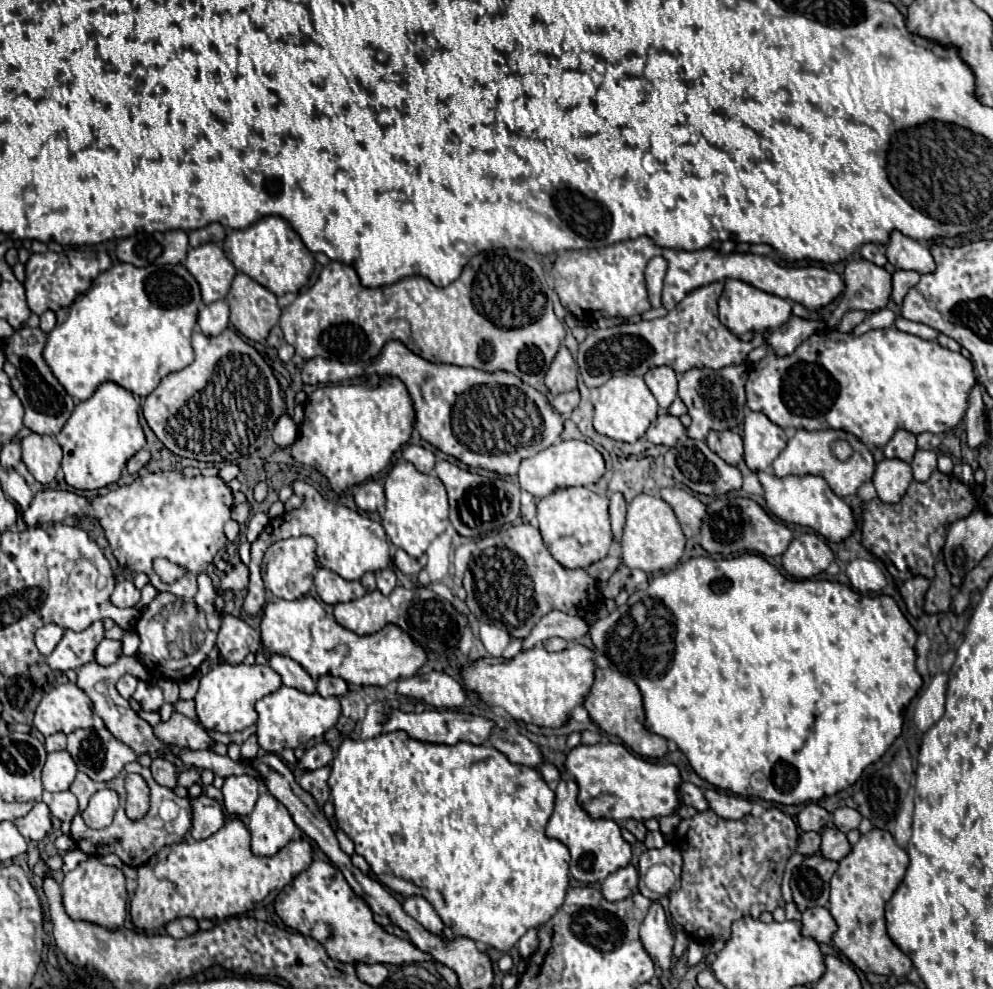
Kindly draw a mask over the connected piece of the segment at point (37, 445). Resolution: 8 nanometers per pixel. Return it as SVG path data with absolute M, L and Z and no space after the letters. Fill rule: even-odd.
M31 433L29 437L21 439L21 457L29 473L39 483L47 485L55 479L55 473L61 467L63 451L53 437Z

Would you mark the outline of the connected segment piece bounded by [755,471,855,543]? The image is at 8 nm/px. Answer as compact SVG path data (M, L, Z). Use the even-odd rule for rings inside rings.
M755 471L755 475L759 483L763 485L763 491L765 491L763 497L765 497L767 509L779 519L783 519L785 523L797 523L797 525L811 527L817 533L821 533L825 539L835 541L835 543L847 539L853 533L855 521L853 521L853 513L849 505L843 503L843 499L837 497L829 489L823 477L817 477L817 475L775 477L773 473L767 473L767 471Z

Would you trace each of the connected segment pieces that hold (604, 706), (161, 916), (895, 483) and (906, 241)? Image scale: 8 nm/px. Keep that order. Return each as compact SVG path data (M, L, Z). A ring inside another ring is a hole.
M595 669L595 681L591 685L591 691L587 693L583 707L587 709L593 723L597 723L605 733L619 737L631 751L635 751L641 757L659 759L667 753L667 739L649 733L643 727L645 713L643 713L643 699L639 687L625 675L613 669Z
M231 819L203 841L165 845L137 869L137 891L129 909L135 927L159 931L177 917L225 919L245 913L249 911L249 903L265 899L273 889L283 889L313 861L313 849L307 839L289 841L273 857L253 855L249 841L251 835L245 823L241 819Z
M883 459L877 463L873 473L873 487L877 489L879 499L885 503L897 503L905 495L911 481L911 465L905 461Z
M891 231L889 243L885 245L885 257L897 269L913 269L919 273L931 273L935 269L931 251L899 231Z

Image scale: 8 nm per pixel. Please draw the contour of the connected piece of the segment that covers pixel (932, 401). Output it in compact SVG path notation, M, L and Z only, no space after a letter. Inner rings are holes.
M889 327L889 329L871 329L869 333L863 333L861 337L853 337L851 333L839 333L837 329L827 329L823 333L815 333L811 335L807 341L803 341L803 345L799 345L799 349L795 349L795 353L787 355L787 357L775 357L775 353L767 353L759 363L755 363L749 369L749 379L745 385L745 393L747 393L747 407L751 411L759 411L763 415L767 415L773 423L777 423L779 427L795 427L795 429L807 429L807 431L817 431L817 429L845 429L849 433L853 433L861 443L869 445L869 447L883 447L897 429L907 429L915 435L929 431L929 433L947 433L951 429L955 429L959 425L959 421L965 417L965 409L967 409L967 389L973 387L977 383L975 375L973 375L973 367L971 361L965 359L961 353L955 353L947 347L941 347L937 341L925 341L921 337L909 335L899 331L897 327Z

